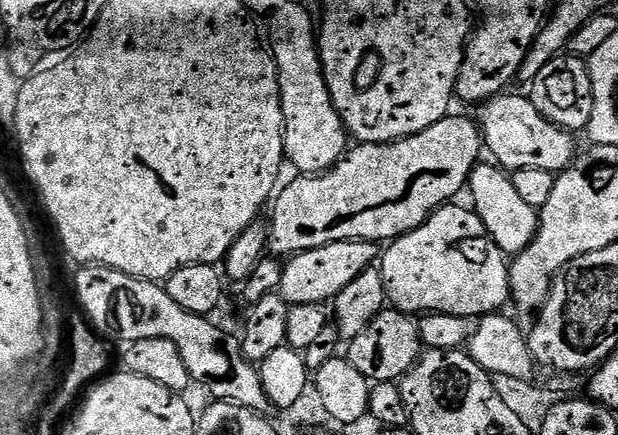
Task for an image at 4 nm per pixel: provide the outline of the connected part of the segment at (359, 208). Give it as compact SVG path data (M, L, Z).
M448 116L443 118L437 124L433 124L429 128L425 128L425 132L417 132L408 138L402 138L399 142L365 142L355 144L348 149L347 153L335 163L330 170L324 170L321 174L309 174L306 176L295 176L295 179L284 188L274 199L275 215L269 221L269 250L275 256L290 256L292 254L300 254L302 250L312 250L313 248L321 248L325 244L333 244L334 242L348 242L349 240L361 240L362 242L374 242L376 244L387 244L392 240L400 238L402 234L408 234L416 230L421 224L425 224L425 220L441 206L446 206L459 193L464 193L465 187L468 185L471 173L475 167L480 165L481 158L479 153L484 153L483 136L481 127L474 117L472 118L454 118Z

